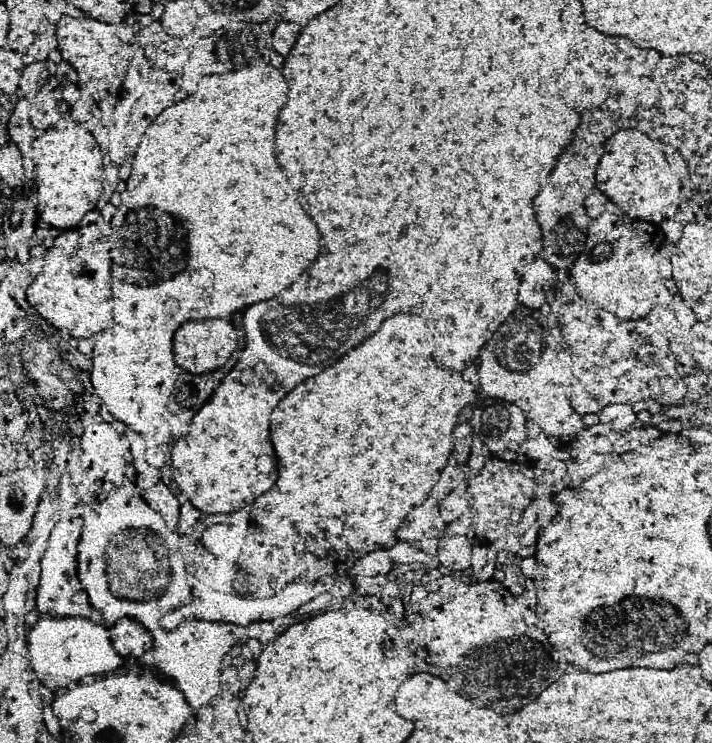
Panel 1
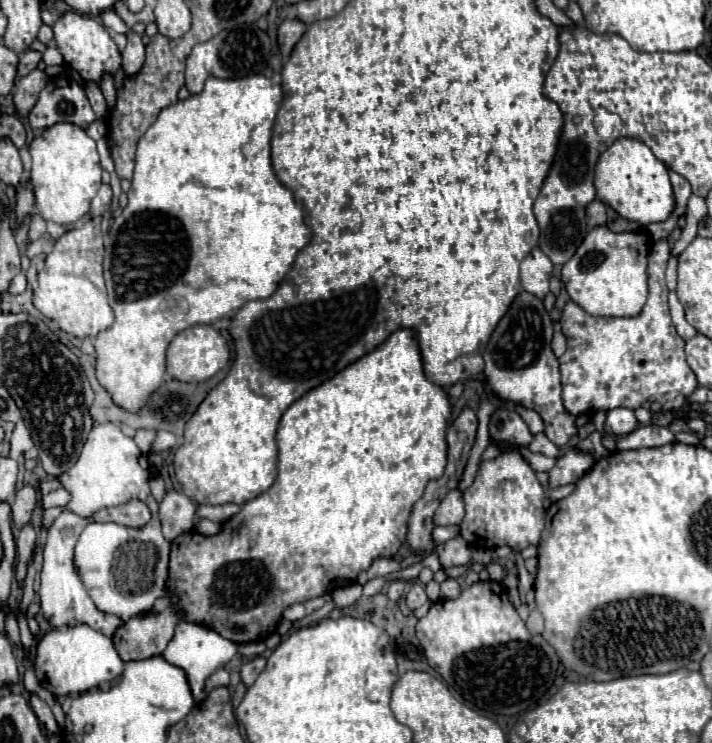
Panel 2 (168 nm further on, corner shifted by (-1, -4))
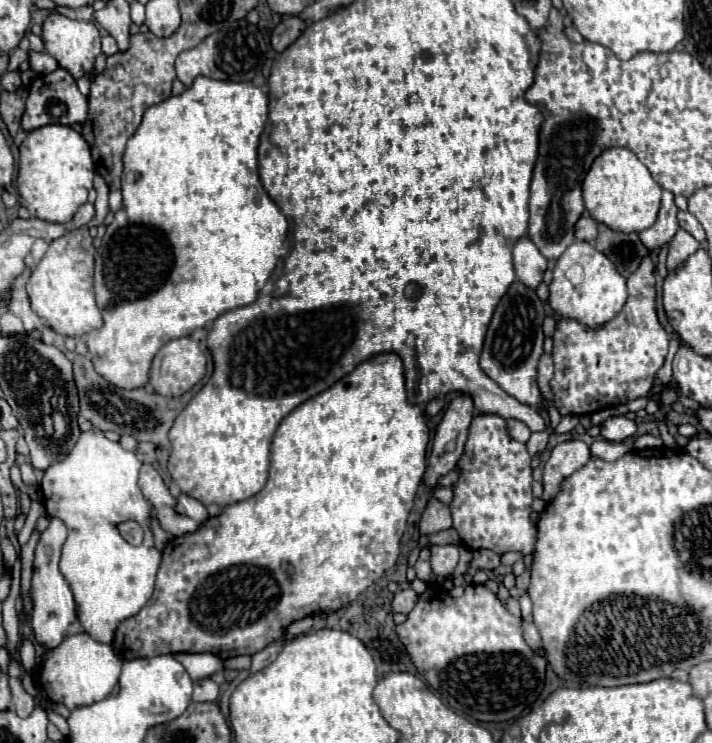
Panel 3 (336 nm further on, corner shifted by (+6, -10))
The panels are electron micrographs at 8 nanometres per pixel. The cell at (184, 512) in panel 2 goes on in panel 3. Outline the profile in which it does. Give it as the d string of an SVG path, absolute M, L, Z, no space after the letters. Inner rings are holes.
M181 494L177 498L177 512L193 518L195 522L205 522L205 518L209 516L207 514L207 508L199 500L195 500L195 498L187 496L187 494Z

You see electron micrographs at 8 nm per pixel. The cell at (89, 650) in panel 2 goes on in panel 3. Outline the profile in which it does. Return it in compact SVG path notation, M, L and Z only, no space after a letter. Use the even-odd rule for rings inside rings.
M89 634L67 636L57 650L45 654L45 664L41 670L41 686L47 690L47 696L53 702L65 704L69 710L79 706L89 706L107 698L117 686L121 674L121 658L109 644L93 640Z

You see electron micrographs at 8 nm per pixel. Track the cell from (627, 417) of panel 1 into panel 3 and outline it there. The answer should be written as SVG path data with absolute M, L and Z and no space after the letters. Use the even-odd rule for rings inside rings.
M611 416L601 426L601 436L605 440L613 440L613 442L631 438L631 436L635 436L635 432L637 432L637 424L625 416Z

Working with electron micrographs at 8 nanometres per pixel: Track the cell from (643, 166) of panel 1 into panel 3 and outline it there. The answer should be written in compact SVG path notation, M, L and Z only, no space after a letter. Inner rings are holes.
M627 148L603 150L583 180L583 204L595 222L615 232L641 232L649 228L661 204L661 186L653 180L641 160Z

